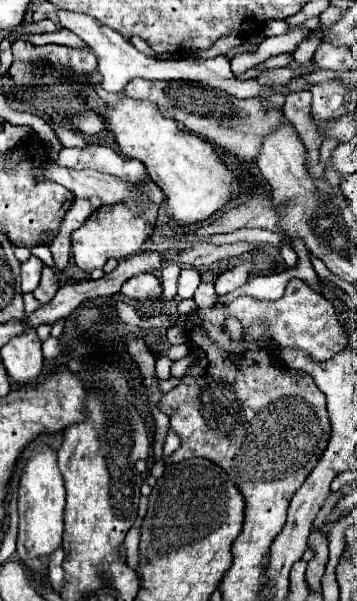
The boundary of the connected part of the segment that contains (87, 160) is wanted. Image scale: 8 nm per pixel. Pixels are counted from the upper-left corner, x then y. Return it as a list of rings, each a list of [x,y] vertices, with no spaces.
[[[90,144],[86,148],[64,148],[56,162],[66,168],[90,168],[102,174],[114,174],[116,178],[126,178],[126,182],[144,182],[148,178],[142,162],[124,158],[110,146],[102,144]]]

